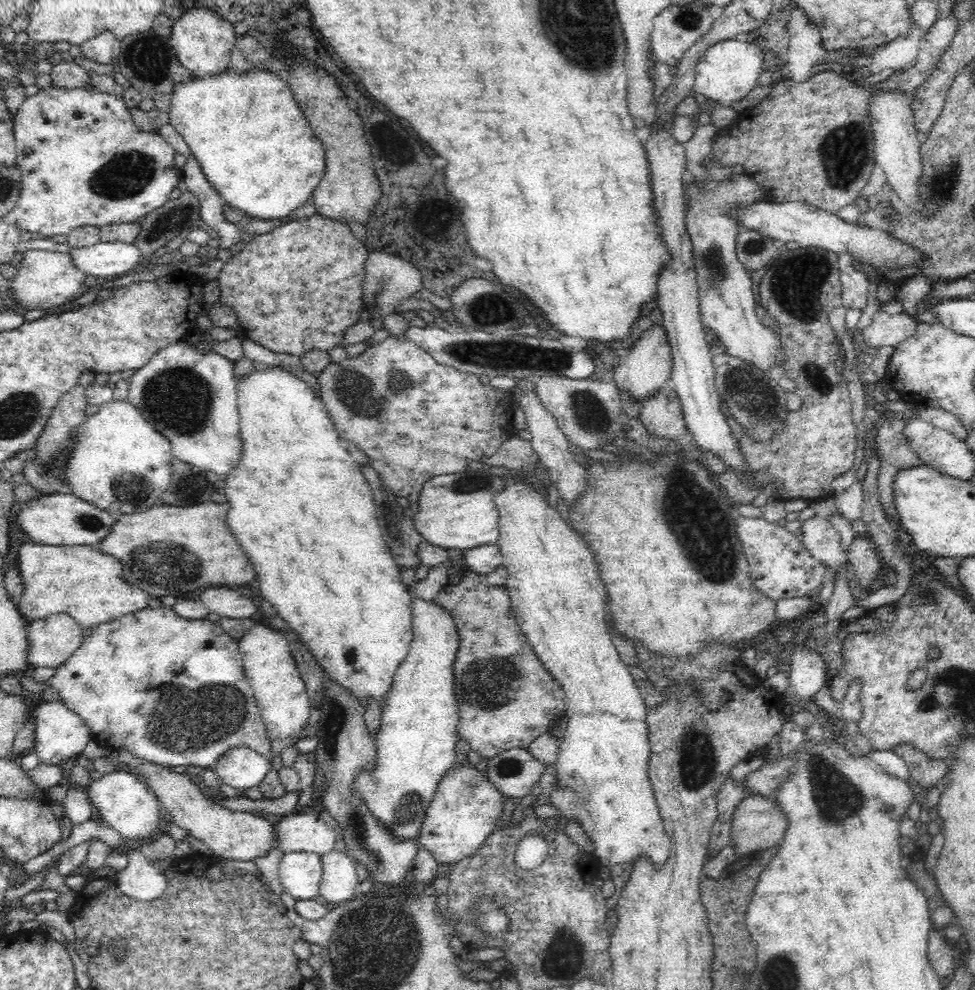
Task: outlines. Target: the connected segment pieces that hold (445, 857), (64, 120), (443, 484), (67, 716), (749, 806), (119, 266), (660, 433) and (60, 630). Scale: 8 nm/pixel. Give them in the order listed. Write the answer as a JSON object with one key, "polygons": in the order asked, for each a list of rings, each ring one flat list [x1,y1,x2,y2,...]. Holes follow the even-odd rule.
{"polygons":[[[472,766,450,768,442,776,434,798,427,808,418,844,436,859,438,866,452,867,460,859,472,856,491,835,497,816,507,813,508,806,502,795]],[[50,87,40,91,34,96,25,98,14,119,15,150,17,155,17,168,20,170,21,190,16,205,11,210,15,215,15,222,21,230,40,232,44,236,67,235,71,230,81,226,95,226,101,229,108,225,135,223,140,217,152,212,154,208,162,207,168,200,170,193,177,188,181,180,181,170,175,164,175,151,164,142,164,138,156,132,142,132,136,128,132,115,121,98,112,94,100,93,92,87,88,89,75,88,72,90],[32,148,30,156,24,156,24,150]],[[490,467,433,476,421,488,420,512,414,516,415,530,430,544,445,549,464,551,477,546,496,545,500,536,499,510,493,496,504,487,503,480]],[[61,700,41,702,32,711,35,717,33,750,40,759,40,763,48,766,60,765,68,758,83,753,91,742,92,736,87,724]],[[752,794,741,800,732,817,731,843,735,844,737,855,744,857,757,851,766,850,779,844,785,835,787,816,781,812,772,797,763,794]],[[97,242,69,253,74,268,98,279,122,275,142,260,140,249,132,242]],[[658,391,642,403,638,419,648,434,664,440,674,440,687,430,678,396,674,392]],[[65,613,30,621,29,632,30,654,27,654,27,662,32,669,58,668,82,646,83,628]]]}

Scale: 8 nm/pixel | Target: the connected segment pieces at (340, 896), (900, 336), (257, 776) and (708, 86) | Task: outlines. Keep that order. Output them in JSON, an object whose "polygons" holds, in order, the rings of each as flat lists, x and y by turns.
{"polygons":[[[332,849,321,856,323,873,319,895,324,897,328,906,346,902,357,894,358,875,354,862,343,851]],[[876,311,873,321,861,332,864,344,869,348,884,348,890,346,892,350,916,330,913,317,906,312,894,315,883,311]],[[250,748,231,749,212,769,223,784,246,791,264,780,271,770,271,761]],[[743,37,723,40,713,44,703,53,695,70,693,92,702,94,709,102,715,102,715,106,733,108,735,102,746,98,757,86,764,71,763,50,757,44,744,40]]]}

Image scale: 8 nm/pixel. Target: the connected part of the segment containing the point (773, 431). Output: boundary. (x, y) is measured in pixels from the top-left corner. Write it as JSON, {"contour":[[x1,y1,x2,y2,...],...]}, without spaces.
{"contour":[[713,354,712,360,715,368,715,387,720,397,720,403,725,404,727,409,726,415,732,415,742,431,759,443,768,444,776,439,784,429,787,414,790,411,787,408,786,391,781,386,780,390,778,390,778,384,774,382,774,376,769,372,762,372,747,360,730,354]]}

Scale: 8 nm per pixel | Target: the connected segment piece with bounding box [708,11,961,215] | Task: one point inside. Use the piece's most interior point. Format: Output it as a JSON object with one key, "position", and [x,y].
{"position":[812,141]}

